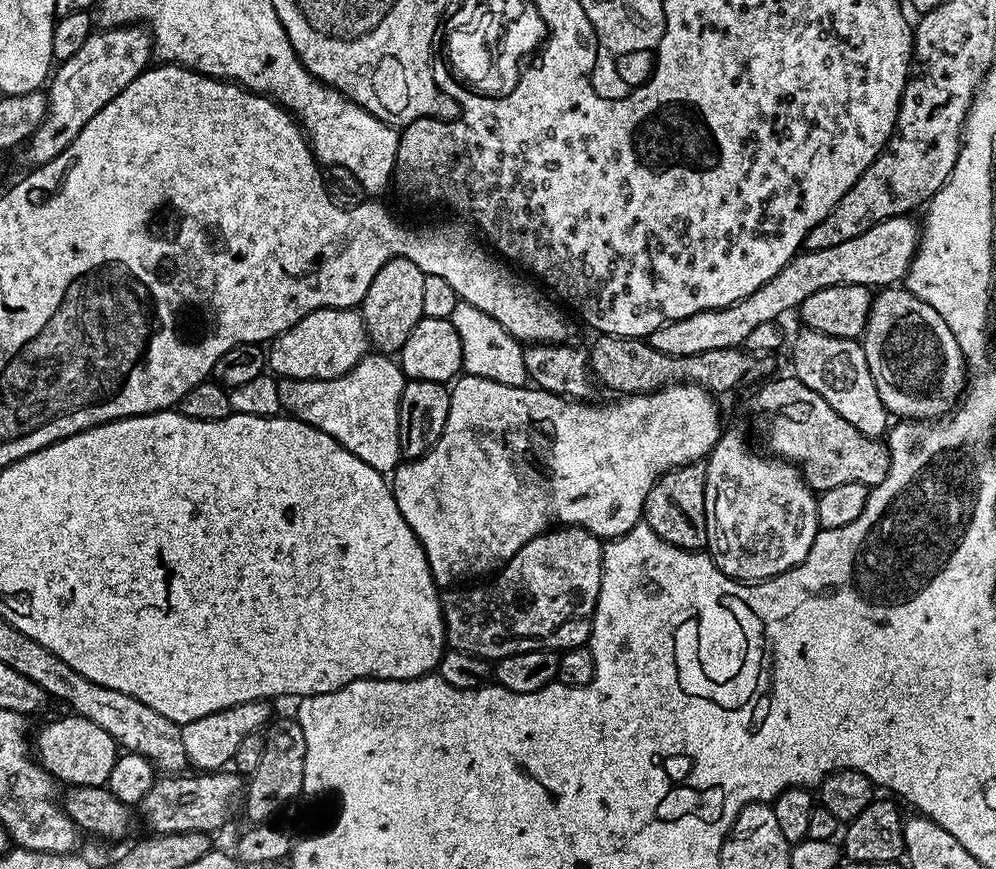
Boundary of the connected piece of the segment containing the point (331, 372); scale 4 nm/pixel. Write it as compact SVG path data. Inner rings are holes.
M319 308L269 343L266 362L269 371L283 379L329 380L348 373L369 348L364 318L357 309Z

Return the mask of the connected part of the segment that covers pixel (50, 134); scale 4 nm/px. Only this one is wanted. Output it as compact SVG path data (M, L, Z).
M125 26L93 31L92 36L86 38L86 43L79 48L78 54L74 54L74 58L63 61L51 77L50 87L47 89L48 113L45 114L44 121L36 124L36 133L26 142L29 165L39 166L58 158L58 154L62 154L62 150L66 150L66 146L74 142L82 126L86 126L86 122L90 122L90 118L98 114L98 110L105 108L115 96L122 94L122 90L126 90L126 86L130 86L130 82L134 82L134 78L138 78L146 71L153 56L152 37L143 27Z

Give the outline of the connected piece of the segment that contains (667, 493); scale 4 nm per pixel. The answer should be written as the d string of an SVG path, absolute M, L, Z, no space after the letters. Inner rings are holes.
M697 462L695 464L684 464L681 468L674 468L670 472L665 472L663 476L658 478L658 482L654 482L654 486L644 503L642 520L643 523L650 526L650 530L654 530L654 534L658 534L658 538L662 538L679 548L684 548L688 552L699 552L708 547L707 513L706 467L703 463Z

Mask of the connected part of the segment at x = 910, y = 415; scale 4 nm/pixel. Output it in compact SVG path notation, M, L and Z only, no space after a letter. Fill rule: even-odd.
M889 286L873 295L862 343L866 366L870 366L870 378L874 378L874 386L878 386L878 398L882 398L893 417L900 416L896 418L907 418L912 422L932 422L935 416L947 417L957 407L966 388L966 361L958 346L958 338L954 338L954 330L946 326L946 318L942 318L934 306L909 292L907 287Z

